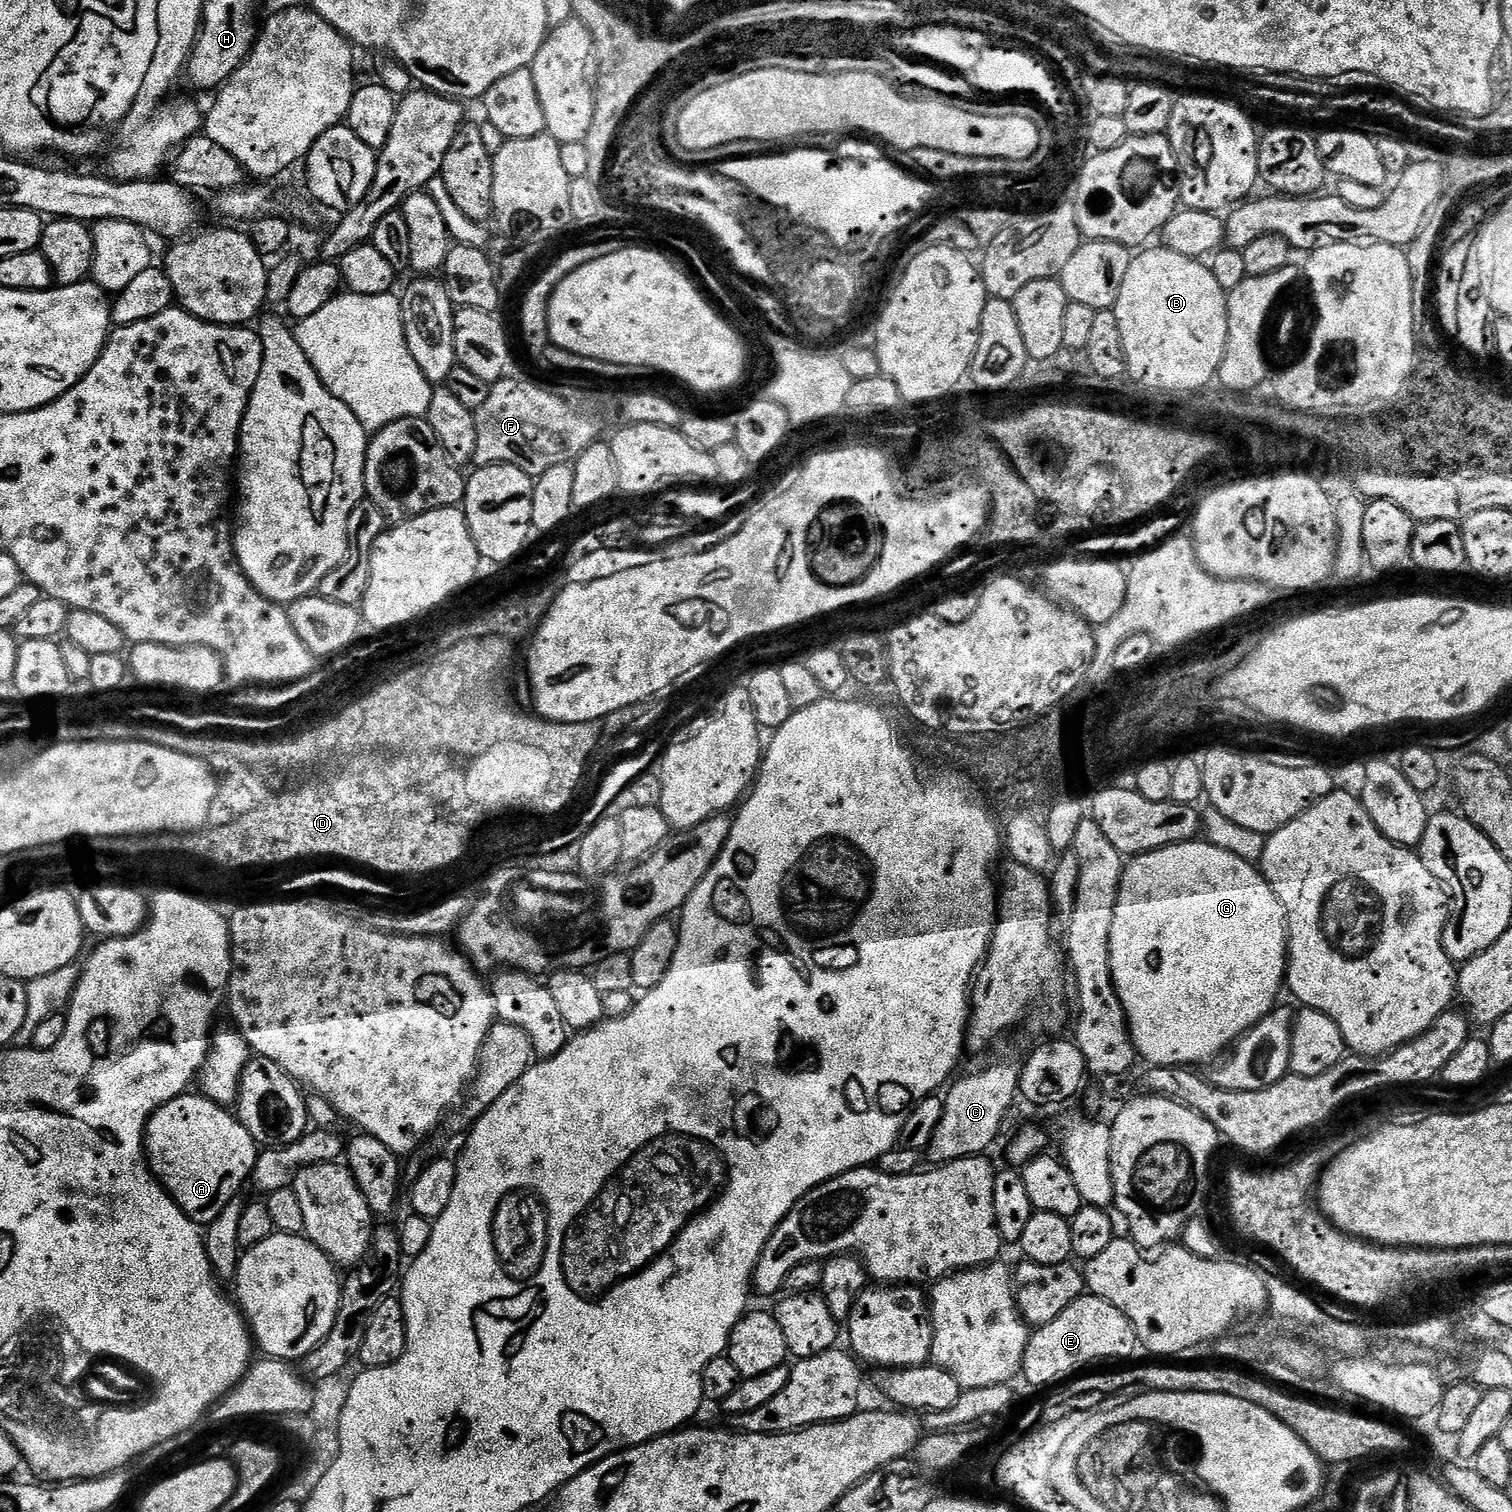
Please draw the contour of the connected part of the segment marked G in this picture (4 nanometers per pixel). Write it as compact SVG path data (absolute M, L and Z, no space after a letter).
M1207 842L1166 846L1162 850L1133 856L1124 865L1118 902L1114 906L1114 922L1110 922L1110 970L1122 1010L1128 1019L1136 1055L1143 1063L1145 1060L1145 1065L1182 1068L1204 1064L1207 1060L1212 1062L1277 1007L1279 1000L1276 999L1280 991L1285 991L1288 974L1288 919L1278 894L1274 894L1257 865L1238 858L1238 854L1230 854L1230 850L1218 850L1218 846Z

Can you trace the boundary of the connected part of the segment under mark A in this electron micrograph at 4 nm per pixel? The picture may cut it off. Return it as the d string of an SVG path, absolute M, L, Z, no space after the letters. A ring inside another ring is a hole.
M202 1094L192 1095L174 1098L152 1113L148 1120L148 1129L144 1132L144 1150L153 1176L162 1187L168 1189L172 1201L194 1223L207 1226L218 1218L231 1199L241 1195L240 1187L253 1179L258 1145L250 1130L246 1130L246 1126L242 1126L242 1122L225 1105L215 1104Z

